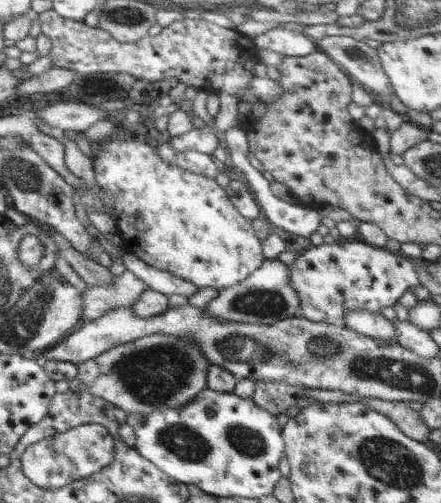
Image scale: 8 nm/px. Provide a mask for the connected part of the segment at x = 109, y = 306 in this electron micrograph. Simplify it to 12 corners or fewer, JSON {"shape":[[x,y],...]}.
{"shape":[[133,271],[83,291],[83,319],[135,308],[150,289]]}

